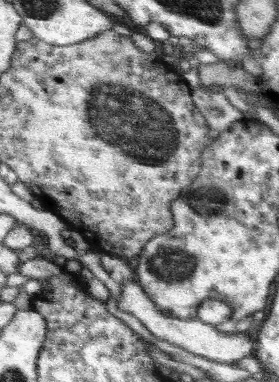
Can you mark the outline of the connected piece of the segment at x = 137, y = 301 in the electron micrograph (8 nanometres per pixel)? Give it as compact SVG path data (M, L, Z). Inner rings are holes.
M136 276L133 277L133 281L128 281L125 285L122 285L121 296L116 304L119 310L136 316L143 323L143 326L157 338L176 344L179 348L193 352L197 356L233 365L245 357L254 356L255 346L253 346L253 342L247 333L227 334L221 332L214 325L205 324L197 316L190 319L180 319L176 316L167 315L159 309L151 295L142 288Z

